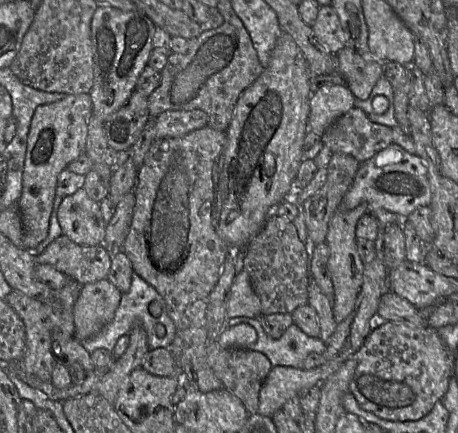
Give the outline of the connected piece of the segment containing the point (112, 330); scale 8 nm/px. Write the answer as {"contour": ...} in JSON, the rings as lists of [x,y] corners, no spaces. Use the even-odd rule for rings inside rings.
{"contour":[[[133,272],[130,289],[128,292],[122,293],[120,304],[115,312],[114,318],[98,334],[82,341],[81,344],[89,353],[97,349],[106,349],[113,352],[117,340],[123,335],[129,335],[130,331],[135,327],[141,327],[145,330],[149,349],[168,348],[176,335],[176,327],[167,314],[166,303],[162,296],[154,287]],[[151,302],[157,302],[161,306],[161,314],[159,316],[153,316],[150,313],[149,305]],[[157,324],[162,324],[165,327],[163,337],[159,337],[156,334],[155,329]]]}

